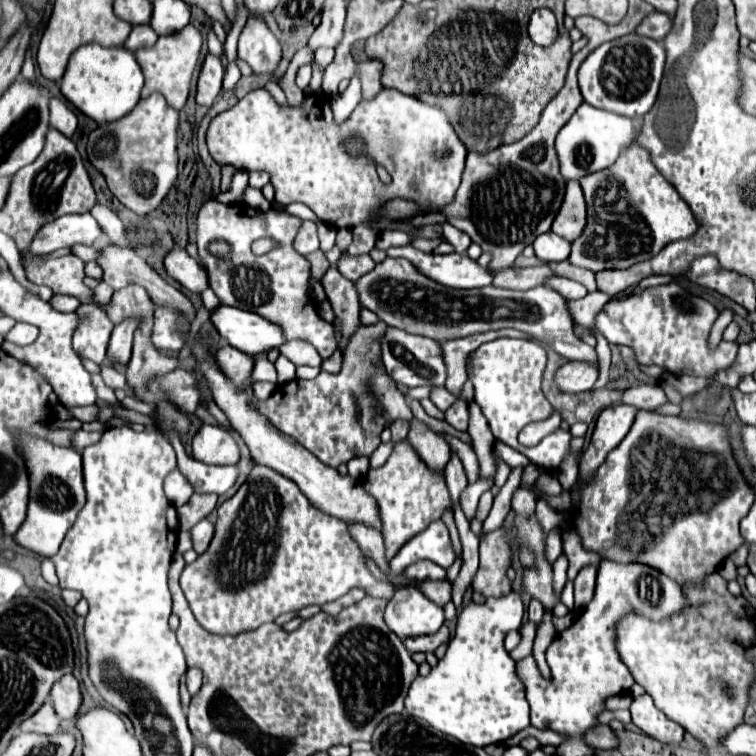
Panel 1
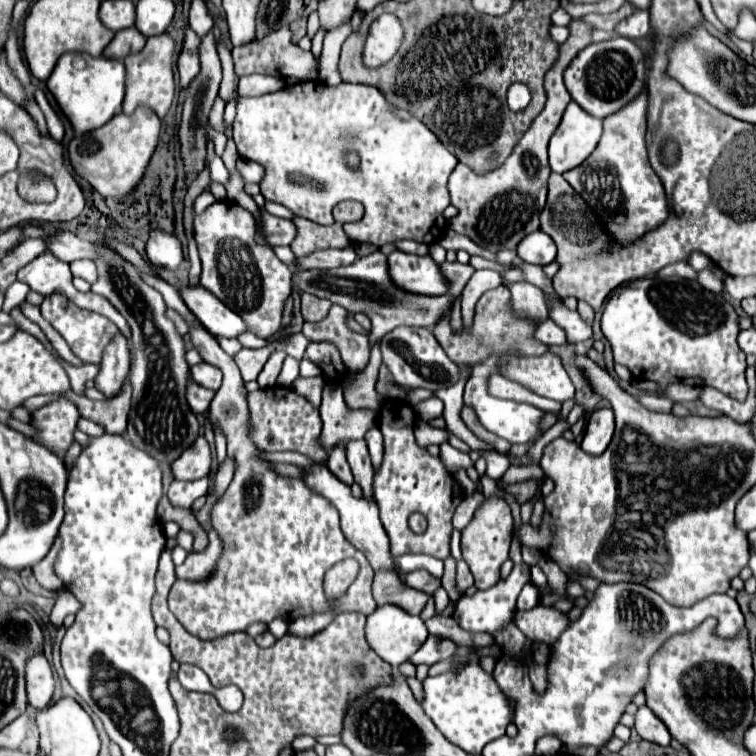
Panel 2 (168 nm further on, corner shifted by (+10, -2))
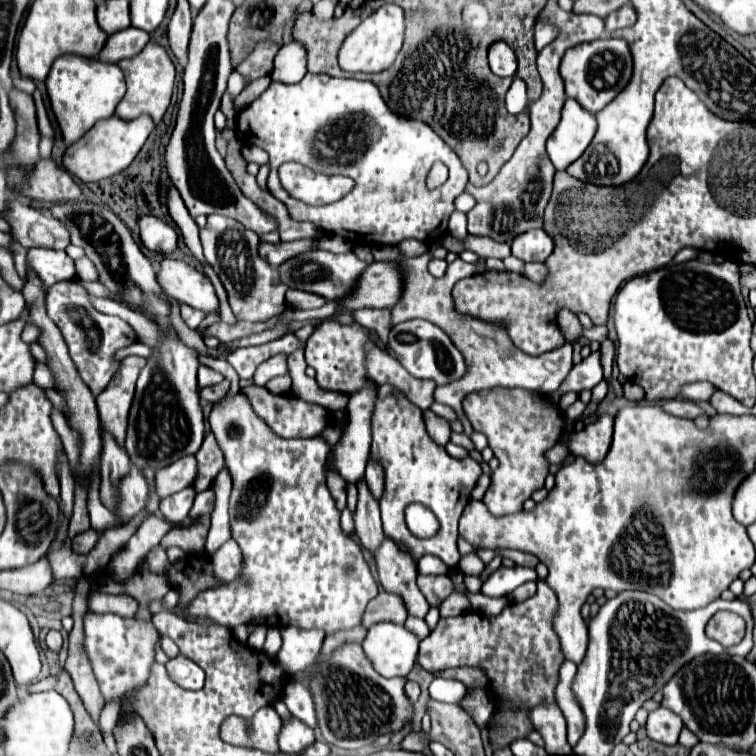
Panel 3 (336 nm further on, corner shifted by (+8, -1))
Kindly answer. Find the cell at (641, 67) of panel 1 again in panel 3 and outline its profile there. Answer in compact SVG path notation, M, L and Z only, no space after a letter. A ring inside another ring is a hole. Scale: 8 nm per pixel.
M596 39L568 49L560 63L560 75L566 85L566 95L576 99L586 111L596 113L604 109L630 81L632 55L624 39Z

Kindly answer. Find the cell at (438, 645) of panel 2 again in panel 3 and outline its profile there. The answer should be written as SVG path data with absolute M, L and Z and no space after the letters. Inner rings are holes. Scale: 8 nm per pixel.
M540 579L534 597L522 603L510 603L500 615L494 617L464 613L458 617L440 619L436 629L420 643L418 661L430 673L450 667L478 667L486 673L490 689L498 701L494 723L490 723L488 729L492 751L502 749L534 731L530 711L536 705L556 703L554 689L558 685L558 671L566 661L552 625L556 611L556 593Z

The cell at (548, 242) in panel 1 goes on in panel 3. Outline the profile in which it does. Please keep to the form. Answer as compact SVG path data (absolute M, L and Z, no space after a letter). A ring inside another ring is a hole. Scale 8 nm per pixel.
M532 229L522 235L516 235L512 241L512 255L522 261L546 261L546 257L552 253L554 241L552 237L542 229Z

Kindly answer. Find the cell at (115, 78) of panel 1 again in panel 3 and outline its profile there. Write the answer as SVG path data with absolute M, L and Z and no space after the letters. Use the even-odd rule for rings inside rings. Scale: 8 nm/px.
M62 55L54 61L46 89L50 97L50 107L62 131L62 139L66 145L76 143L98 119L108 119L114 115L116 105L126 93L124 73L116 63L100 63L98 59L84 59L78 55Z

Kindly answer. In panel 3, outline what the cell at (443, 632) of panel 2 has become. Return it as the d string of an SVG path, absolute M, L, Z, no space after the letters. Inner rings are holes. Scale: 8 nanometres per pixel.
M408 617L406 623L404 623L404 627L406 627L410 633L414 633L418 639L424 639L424 637L430 635L426 621L424 621L424 619L418 619L418 617Z

